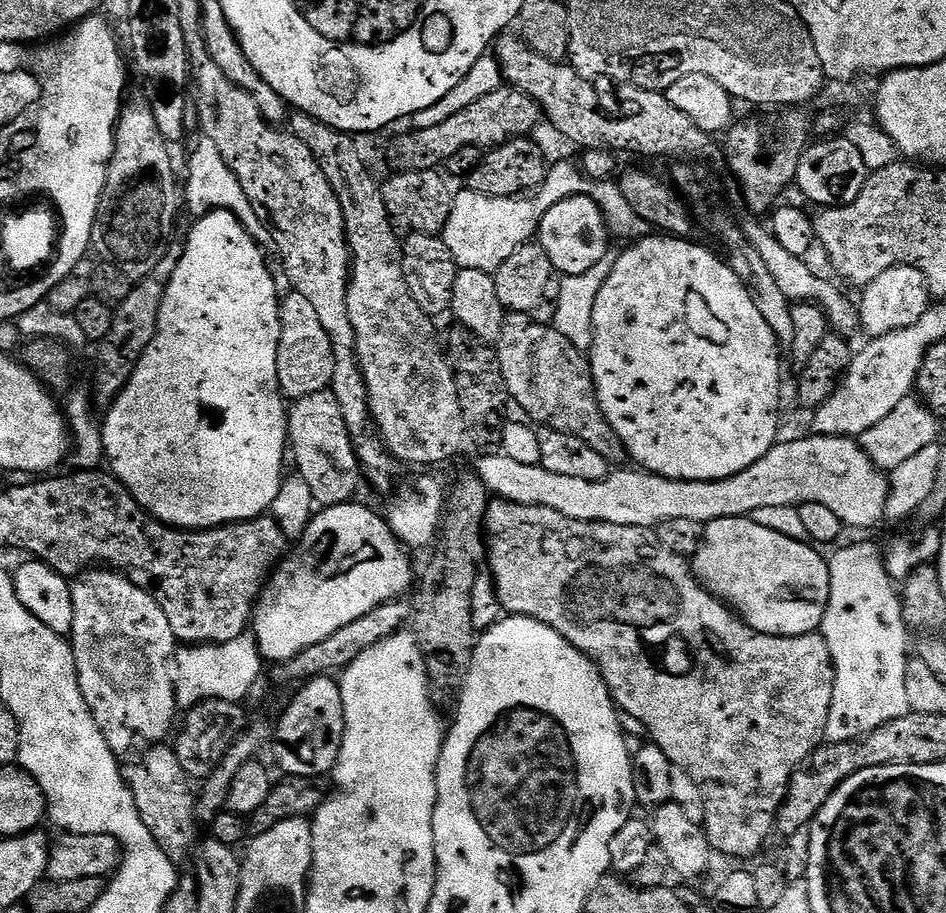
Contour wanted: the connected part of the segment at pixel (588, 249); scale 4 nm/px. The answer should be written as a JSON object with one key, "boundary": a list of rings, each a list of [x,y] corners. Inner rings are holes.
{"boundary":[[[571,196],[554,206],[544,208],[540,217],[538,242],[550,254],[550,262],[564,276],[586,274],[594,262],[609,253],[610,233],[604,215],[593,200],[585,196]]]}

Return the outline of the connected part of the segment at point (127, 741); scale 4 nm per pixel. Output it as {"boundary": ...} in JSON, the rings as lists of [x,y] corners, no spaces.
{"boundary":[[[93,566],[87,572],[80,573],[71,581],[72,585],[72,601],[74,602],[74,626],[70,643],[72,653],[74,654],[74,662],[76,663],[76,673],[78,674],[78,686],[82,690],[82,698],[86,702],[86,706],[90,710],[90,714],[94,718],[94,722],[98,726],[98,730],[108,739],[110,750],[115,752],[117,757],[124,758],[127,752],[132,752],[135,748],[139,750],[147,749],[149,746],[159,745],[164,735],[168,731],[171,733],[172,719],[175,718],[176,712],[178,716],[178,705],[176,703],[176,681],[174,672],[170,665],[173,663],[178,641],[174,630],[170,630],[170,621],[166,618],[166,614],[162,614],[162,606],[158,606],[158,602],[146,590],[142,590],[134,582],[128,580],[127,575],[121,574],[115,570],[109,570],[104,566]]]}

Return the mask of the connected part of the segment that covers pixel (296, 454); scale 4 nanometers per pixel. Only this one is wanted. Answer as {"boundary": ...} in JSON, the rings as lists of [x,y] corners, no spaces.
{"boundary":[[[331,390],[318,394],[306,394],[306,398],[295,401],[287,409],[288,439],[290,456],[296,459],[295,471],[310,486],[310,494],[314,494],[317,505],[333,508],[335,504],[346,504],[362,484],[362,469],[356,459],[356,448],[352,445],[352,435],[346,430],[346,418],[342,418],[342,406],[338,406],[338,398],[334,398]]]}

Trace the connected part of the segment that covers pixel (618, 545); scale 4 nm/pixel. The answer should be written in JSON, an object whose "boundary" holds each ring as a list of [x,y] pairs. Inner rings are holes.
{"boundary":[[[496,498],[488,505],[484,530],[486,564],[487,567],[492,567],[490,575],[496,584],[501,609],[507,615],[534,618],[550,626],[550,630],[562,634],[562,638],[566,638],[570,646],[574,646],[596,663],[596,669],[602,674],[617,709],[638,718],[638,722],[642,722],[647,739],[660,747],[673,768],[686,770],[686,774],[690,774],[690,778],[698,782],[698,790],[702,790],[706,806],[706,818],[702,827],[708,833],[708,845],[712,847],[713,853],[737,856],[740,860],[748,860],[751,856],[758,855],[763,850],[764,843],[771,838],[772,832],[774,836],[776,817],[780,815],[780,805],[788,791],[790,778],[825,739],[830,702],[834,698],[836,663],[833,662],[830,650],[819,631],[807,632],[801,636],[771,636],[756,632],[731,608],[721,604],[700,585],[691,563],[685,557],[666,550],[646,528],[618,526],[606,522],[588,524],[584,520],[566,518],[566,514],[558,514],[558,510],[550,510],[546,506],[515,504]]]}

